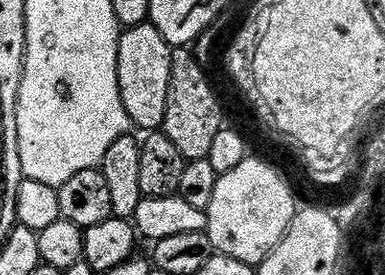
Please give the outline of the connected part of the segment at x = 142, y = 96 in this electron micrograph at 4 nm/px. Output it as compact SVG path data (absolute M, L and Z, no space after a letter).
M147 20L121 28L116 52L118 95L129 122L140 131L156 131L164 124L166 91L170 87L170 59L173 46L168 44L158 27Z

